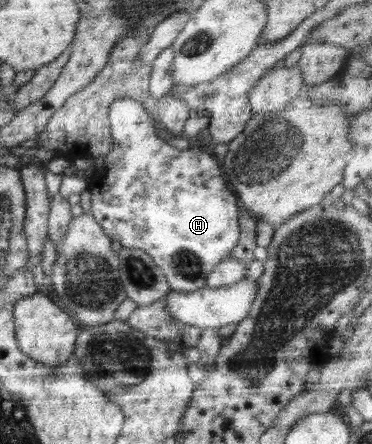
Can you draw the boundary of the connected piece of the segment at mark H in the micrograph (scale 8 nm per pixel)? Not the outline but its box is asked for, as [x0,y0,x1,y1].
[91,98,241,292]

